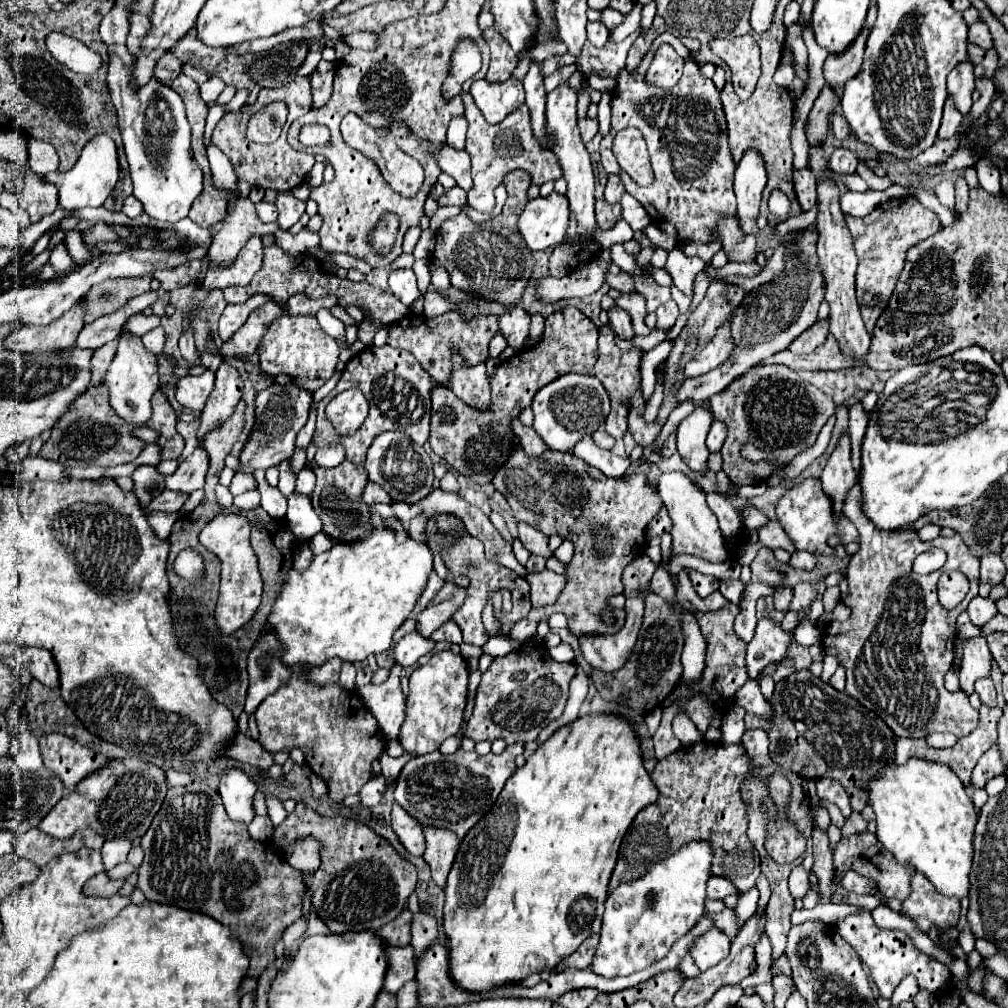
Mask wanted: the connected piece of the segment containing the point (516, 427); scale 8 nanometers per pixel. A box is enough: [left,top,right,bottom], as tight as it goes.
[511,420,547,456]

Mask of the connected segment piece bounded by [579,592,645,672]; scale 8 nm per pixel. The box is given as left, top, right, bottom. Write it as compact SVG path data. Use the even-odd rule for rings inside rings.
M645 594L626 599L625 626L617 634L609 636L583 636L579 640L585 660L601 672L615 672L623 668L637 642L637 632L641 628L645 608Z

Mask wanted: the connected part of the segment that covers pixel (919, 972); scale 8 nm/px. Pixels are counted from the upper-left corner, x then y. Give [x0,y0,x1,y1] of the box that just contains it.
[835,912,951,998]

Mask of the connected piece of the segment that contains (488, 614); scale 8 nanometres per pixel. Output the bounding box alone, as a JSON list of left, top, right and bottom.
[482,600,501,636]

